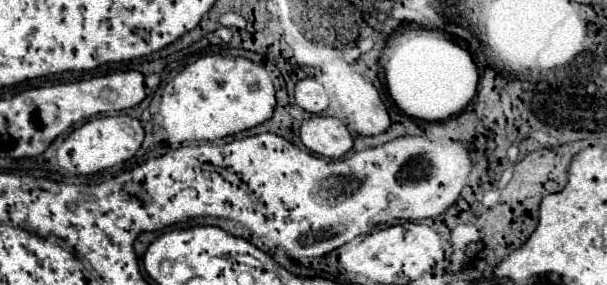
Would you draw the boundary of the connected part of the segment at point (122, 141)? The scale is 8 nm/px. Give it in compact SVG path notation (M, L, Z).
M108 115L108 117L98 117L82 127L74 129L58 147L58 165L64 167L70 173L76 175L88 175L96 173L100 169L108 169L116 163L122 163L140 149L144 139L144 129L142 123L130 115Z

